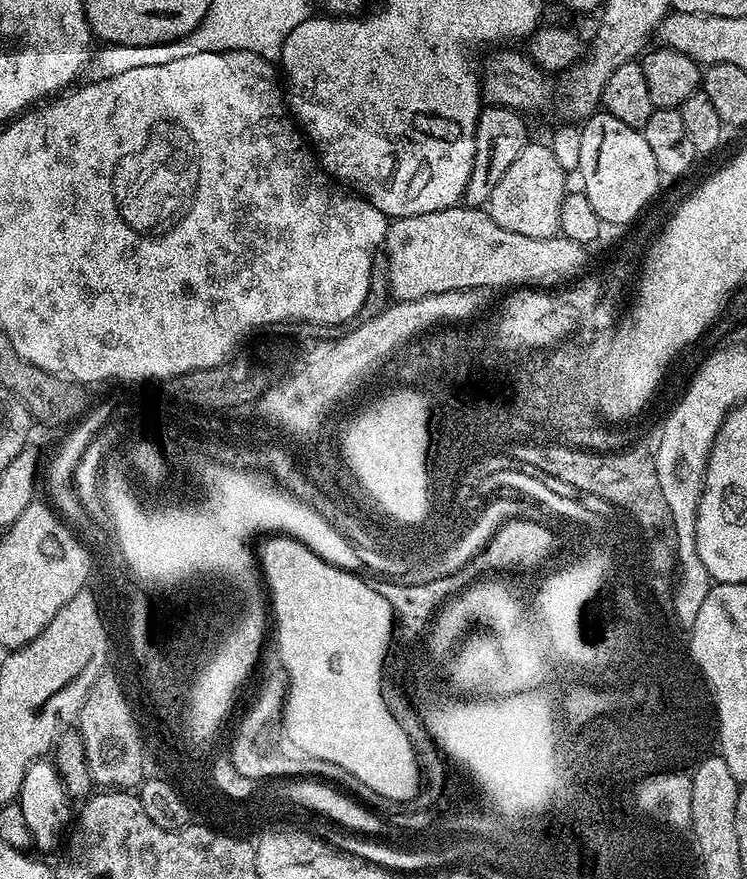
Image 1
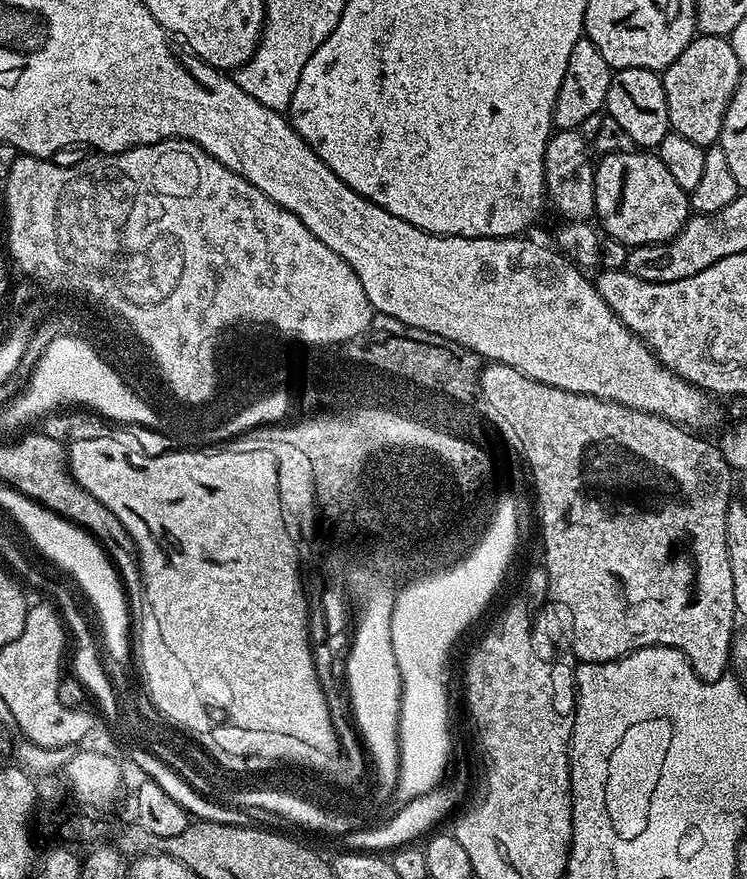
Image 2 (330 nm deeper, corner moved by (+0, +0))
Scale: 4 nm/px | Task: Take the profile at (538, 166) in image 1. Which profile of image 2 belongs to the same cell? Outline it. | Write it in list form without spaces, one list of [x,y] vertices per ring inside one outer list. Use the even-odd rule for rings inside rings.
[[[566,128],[553,131],[548,139],[546,154],[544,155],[544,191],[549,205],[552,204],[564,215],[563,219],[568,222],[588,222],[593,219],[596,211],[596,195],[594,194],[594,178],[596,170],[593,157],[588,157],[590,152],[589,141],[584,139],[584,135],[575,128]]]

